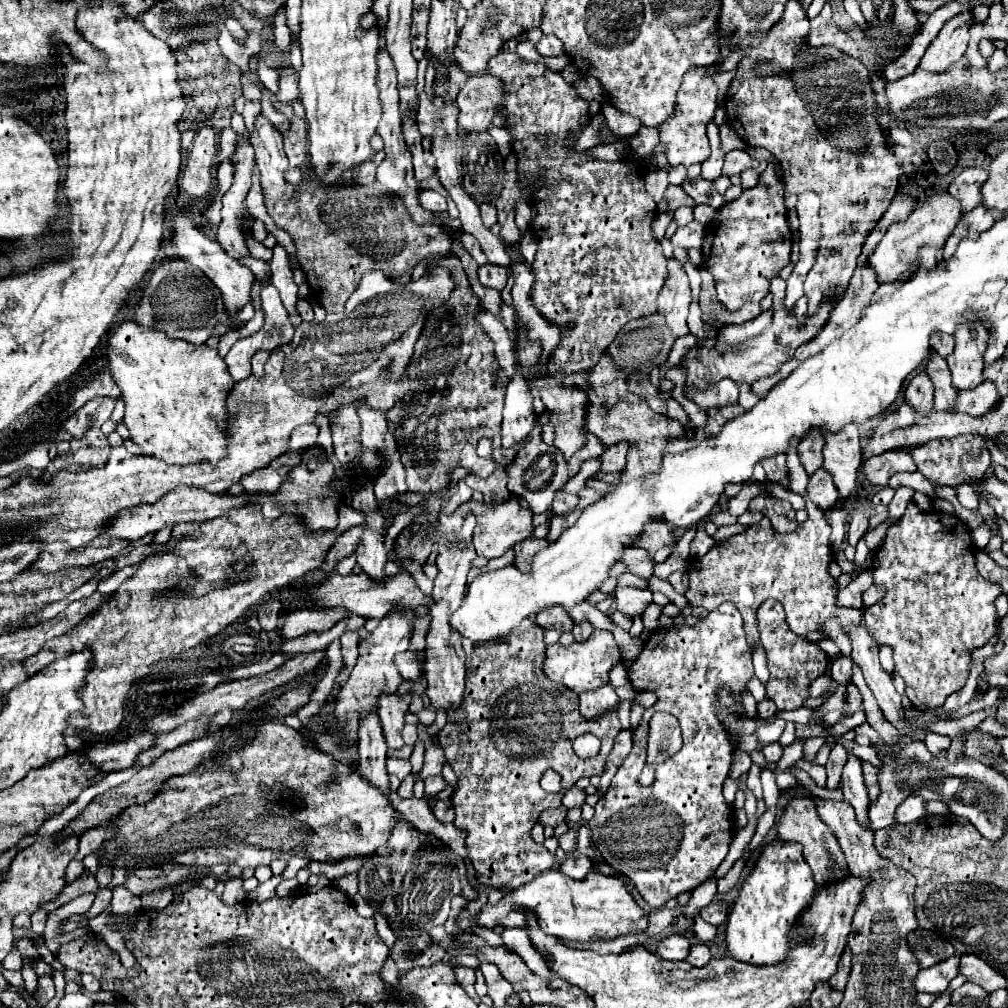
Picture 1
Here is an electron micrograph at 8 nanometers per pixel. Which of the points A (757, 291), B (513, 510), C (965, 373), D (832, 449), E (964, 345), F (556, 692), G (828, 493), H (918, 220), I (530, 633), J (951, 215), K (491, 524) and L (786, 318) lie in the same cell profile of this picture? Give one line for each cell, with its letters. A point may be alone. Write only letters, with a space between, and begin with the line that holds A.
A
B K
C E
D
F I
G
H J
L

